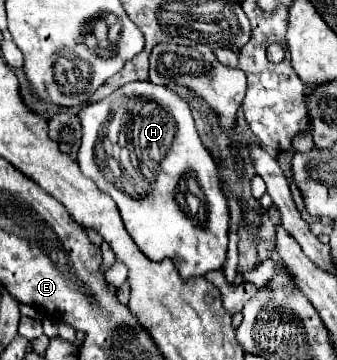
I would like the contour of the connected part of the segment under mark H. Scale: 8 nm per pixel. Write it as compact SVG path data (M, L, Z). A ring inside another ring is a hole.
M130 82L120 86L110 96L88 104L80 110L82 120L82 144L78 150L78 166L82 174L96 182L100 190L110 194L118 204L124 226L136 246L154 262L170 258L182 278L204 276L210 270L220 270L226 260L228 246L228 224L230 212L226 198L222 194L218 166L214 164L210 152L204 148L188 104L170 88L152 82ZM108 122L122 122L118 130L118 142L106 154L106 170L92 164L92 150L98 138L108 136Z

